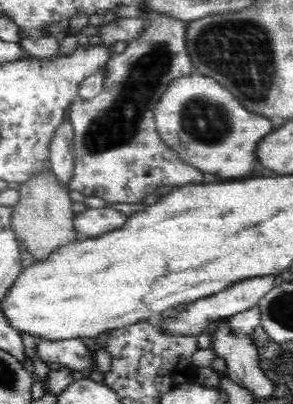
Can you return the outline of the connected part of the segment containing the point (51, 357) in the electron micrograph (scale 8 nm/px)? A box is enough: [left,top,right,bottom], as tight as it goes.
[35,339,95,376]

